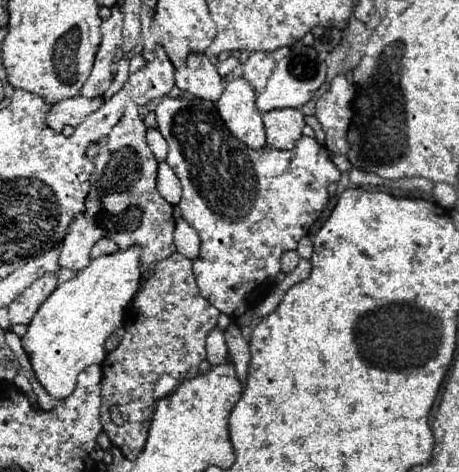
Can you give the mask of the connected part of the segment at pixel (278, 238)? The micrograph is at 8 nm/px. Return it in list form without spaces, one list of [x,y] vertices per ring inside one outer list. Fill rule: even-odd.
[[[163,96],[155,108],[155,114],[157,114],[157,130],[163,134],[163,138],[167,140],[169,144],[169,156],[167,156],[167,164],[173,168],[173,172],[177,174],[177,178],[181,180],[181,186],[183,186],[183,198],[179,202],[179,208],[181,208],[181,216],[199,232],[201,236],[201,254],[199,258],[193,260],[193,274],[195,274],[195,280],[197,280],[197,286],[201,290],[201,296],[207,298],[219,312],[235,318],[239,314],[243,314],[249,304],[257,302],[263,294],[267,294],[267,290],[275,284],[275,278],[277,274],[281,272],[281,258],[287,250],[295,250],[299,240],[308,234],[309,228],[319,218],[317,214],[321,214],[326,208],[328,203],[329,184],[331,182],[339,182],[341,178],[341,172],[335,168],[335,164],[329,160],[329,152],[327,148],[323,148],[315,138],[309,138],[309,136],[301,136],[299,138],[299,144],[297,148],[293,150],[275,150],[275,148],[269,148],[269,146],[263,146],[261,150],[251,150],[247,144],[243,144],[241,140],[237,140],[225,126],[223,118],[219,116],[217,112],[217,106],[215,102],[211,100],[203,100],[203,98],[191,98],[191,100],[185,100],[185,98],[171,98],[171,96]]]

